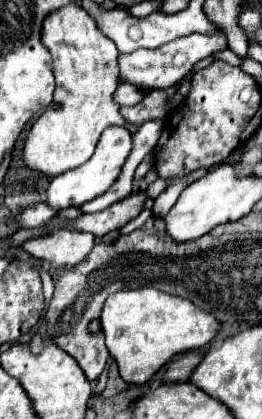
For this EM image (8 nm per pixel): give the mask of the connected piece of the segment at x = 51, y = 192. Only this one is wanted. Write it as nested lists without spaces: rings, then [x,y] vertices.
[[[114,126],[114,128],[104,130],[92,158],[86,164],[82,164],[76,170],[68,170],[50,180],[50,184],[46,188],[46,204],[50,208],[54,208],[56,212],[60,212],[60,210],[68,210],[68,208],[78,208],[78,206],[94,200],[96,196],[104,194],[118,178],[118,174],[124,166],[124,160],[130,154],[130,148],[132,148],[132,142],[130,142],[130,132],[126,128]]]

